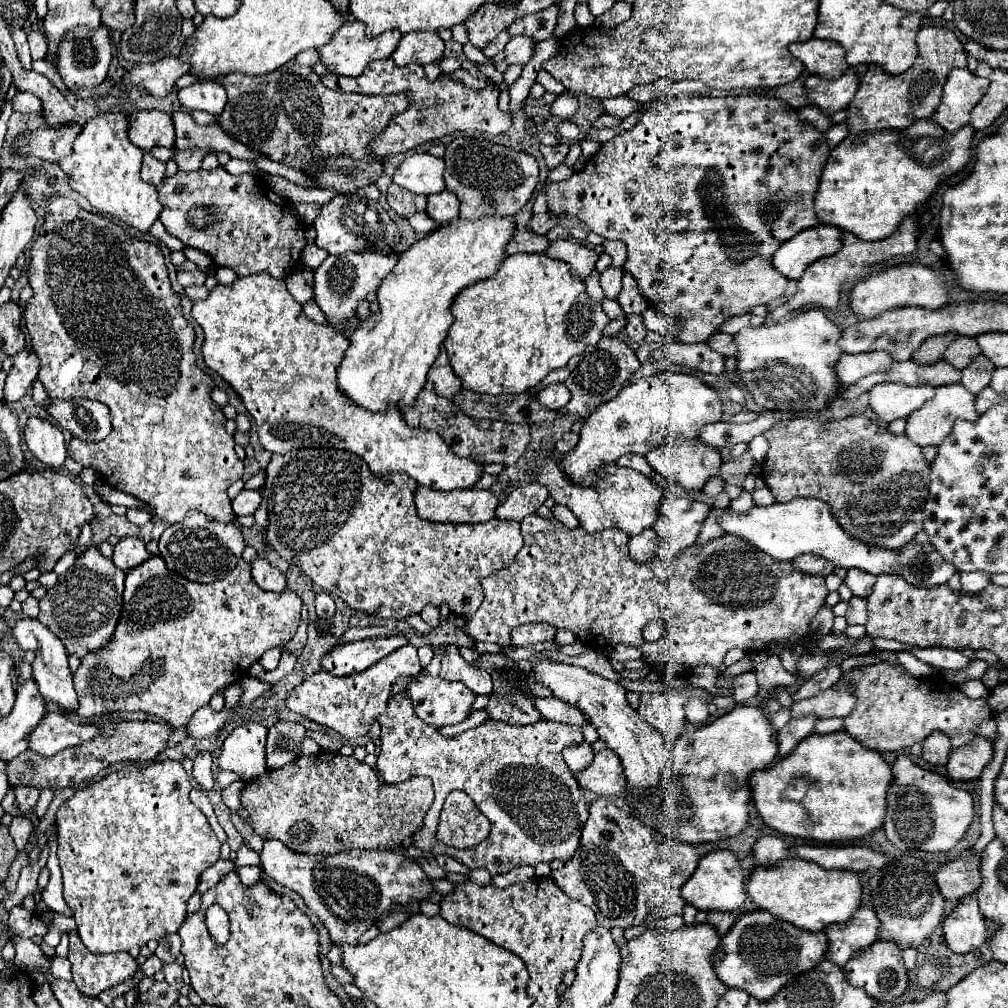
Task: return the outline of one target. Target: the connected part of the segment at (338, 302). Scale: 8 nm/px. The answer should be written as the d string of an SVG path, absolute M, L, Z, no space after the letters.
M373 249L367 251L349 251L341 255L329 255L315 271L315 303L321 307L321 311L327 315L329 323L337 329L343 329L343 321L355 315L355 309L361 299L367 297L367 293L377 291L379 283L393 271L397 265L399 255L397 253L379 253Z

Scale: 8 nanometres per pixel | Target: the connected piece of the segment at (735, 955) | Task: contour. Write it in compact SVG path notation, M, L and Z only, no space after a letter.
M759 909L739 917L739 921L721 939L719 949L723 951L723 957L715 961L719 979L727 987L747 991L751 997L765 1001L771 999L789 979L801 971L809 971L823 959L827 951L827 937L823 933L797 929L787 921L775 919L769 911Z

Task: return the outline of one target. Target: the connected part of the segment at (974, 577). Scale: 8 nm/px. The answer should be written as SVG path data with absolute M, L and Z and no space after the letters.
M981 571L961 573L961 589L967 593L977 593L977 591L985 589L985 585L989 585L989 581L991 581L991 577Z

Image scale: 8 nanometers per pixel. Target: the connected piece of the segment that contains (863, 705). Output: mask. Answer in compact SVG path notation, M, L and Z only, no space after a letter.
M889 661L855 667L839 679L839 683L843 681L851 683L857 691L857 703L843 719L845 731L861 745L881 753L905 751L923 741L931 731L945 731L953 749L959 749L977 735L979 725L985 719L993 717L993 709L985 697L969 699L943 677L917 679L903 667L897 667Z

